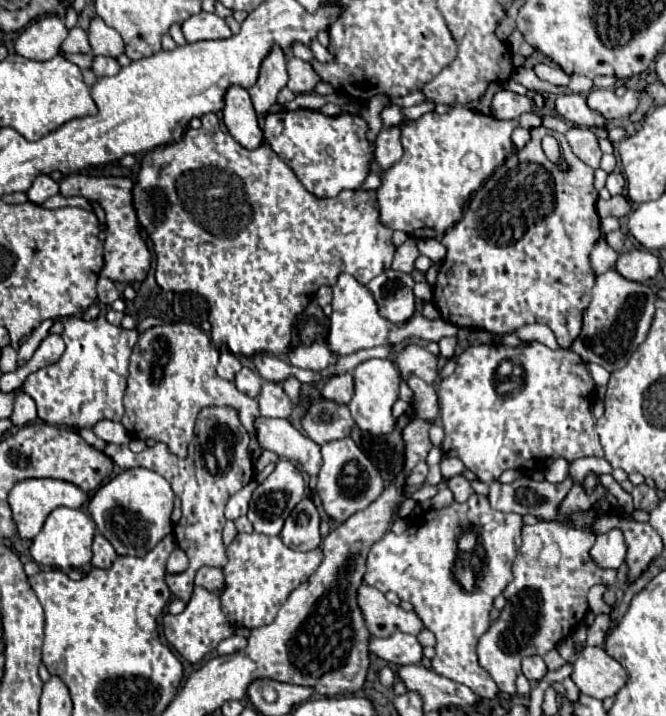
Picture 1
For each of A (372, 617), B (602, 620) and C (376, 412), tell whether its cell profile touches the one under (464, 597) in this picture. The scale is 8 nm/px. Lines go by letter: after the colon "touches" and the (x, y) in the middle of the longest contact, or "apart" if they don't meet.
A: touches (374, 588)
B: apart
C: apart

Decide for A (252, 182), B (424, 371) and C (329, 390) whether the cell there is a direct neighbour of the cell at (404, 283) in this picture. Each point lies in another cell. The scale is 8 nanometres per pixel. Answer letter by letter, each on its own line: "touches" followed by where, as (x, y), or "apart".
A: touches (377, 274)
B: apart
C: apart

